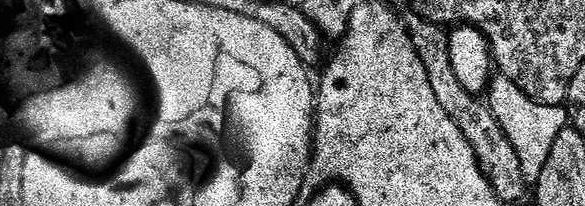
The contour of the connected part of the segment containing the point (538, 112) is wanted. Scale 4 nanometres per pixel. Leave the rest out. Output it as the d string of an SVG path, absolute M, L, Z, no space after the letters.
M496 74L489 84L489 106L493 117L501 125L505 137L509 137L509 145L517 149L517 161L521 161L521 173L528 181L538 179L541 169L545 169L545 161L549 161L549 149L553 149L553 141L557 141L557 133L569 126L566 106L541 105L530 99L513 81Z

